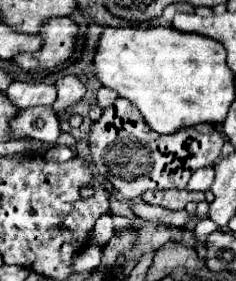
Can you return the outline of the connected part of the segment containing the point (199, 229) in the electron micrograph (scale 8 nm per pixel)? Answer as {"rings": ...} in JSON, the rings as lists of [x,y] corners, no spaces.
{"rings":[[[204,219],[204,221],[198,221],[198,223],[196,223],[194,233],[196,233],[200,239],[204,239],[208,233],[212,233],[212,231],[216,231],[216,229],[218,229],[218,225],[216,225],[212,219]]]}

